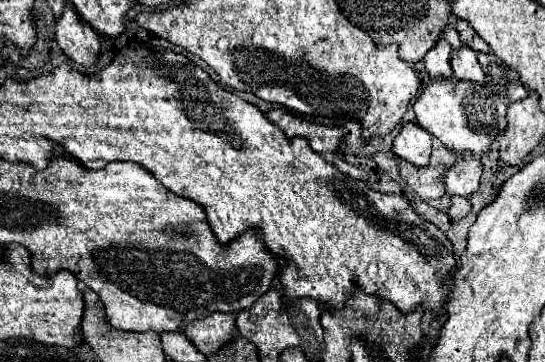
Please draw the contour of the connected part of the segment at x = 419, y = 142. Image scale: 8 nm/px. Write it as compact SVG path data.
M405 123L395 135L391 151L413 165L427 165L431 155L431 135L417 123Z

